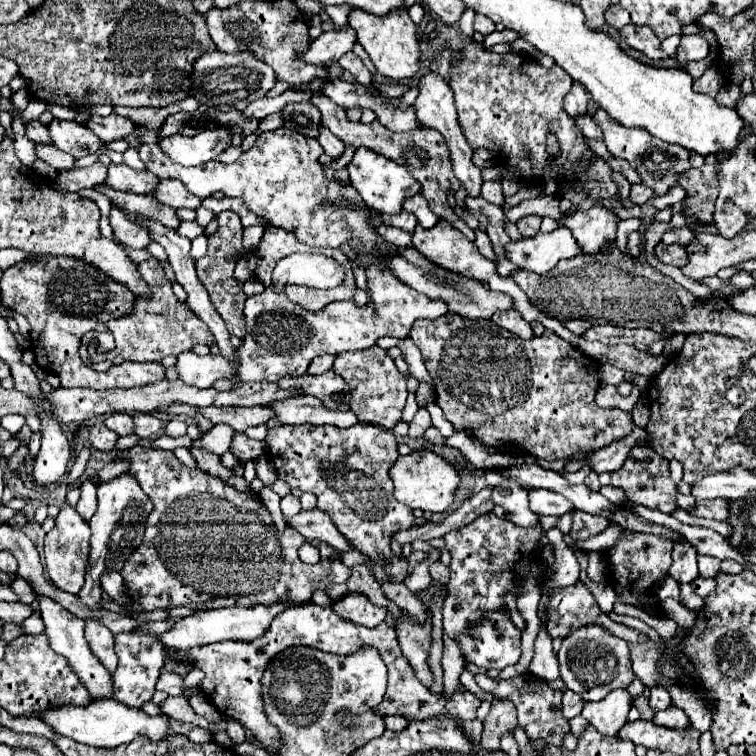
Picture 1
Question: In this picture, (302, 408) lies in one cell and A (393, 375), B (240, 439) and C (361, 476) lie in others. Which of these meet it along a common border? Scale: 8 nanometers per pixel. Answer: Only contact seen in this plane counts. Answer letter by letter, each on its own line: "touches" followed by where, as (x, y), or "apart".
A: touches (354, 413)
B: apart
C: touches (321, 424)

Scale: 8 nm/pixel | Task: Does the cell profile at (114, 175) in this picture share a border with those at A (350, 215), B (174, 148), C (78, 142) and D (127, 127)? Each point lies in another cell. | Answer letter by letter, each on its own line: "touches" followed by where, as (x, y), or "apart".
A: touches (154, 174)
B: apart
C: apart
D: apart

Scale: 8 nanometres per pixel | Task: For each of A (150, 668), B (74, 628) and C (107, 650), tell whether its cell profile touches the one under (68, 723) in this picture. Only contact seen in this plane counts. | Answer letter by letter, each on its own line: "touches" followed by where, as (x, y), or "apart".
A: touches (126, 703)
B: touches (101, 699)
C: apart

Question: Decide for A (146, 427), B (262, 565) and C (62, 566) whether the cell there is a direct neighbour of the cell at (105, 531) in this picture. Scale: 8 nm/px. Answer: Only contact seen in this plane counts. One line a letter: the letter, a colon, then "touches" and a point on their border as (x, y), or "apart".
A: apart
B: touches (142, 537)
C: touches (89, 538)

